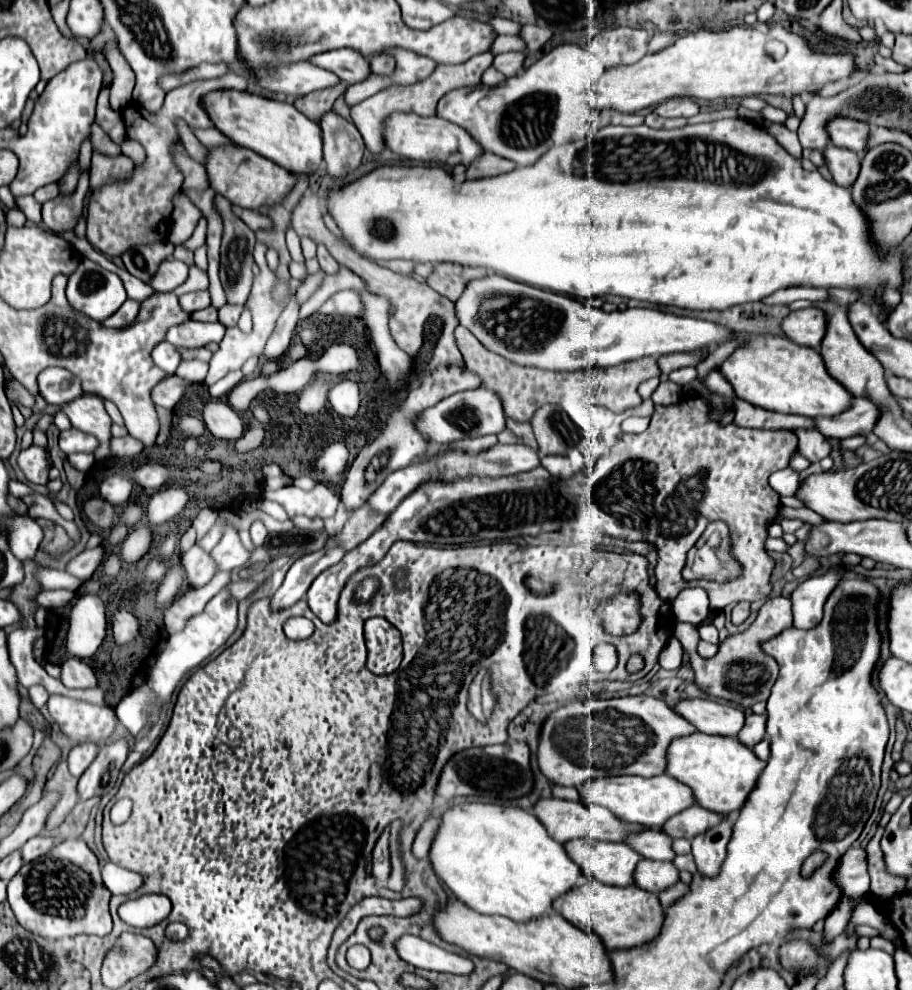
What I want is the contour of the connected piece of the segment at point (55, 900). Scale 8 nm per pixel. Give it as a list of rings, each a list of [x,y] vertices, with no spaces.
[[[68,838],[34,862],[26,862],[8,882],[8,902],[18,922],[26,930],[44,938],[110,934],[112,918],[108,912],[108,900],[110,892],[102,884],[100,864],[80,838]]]

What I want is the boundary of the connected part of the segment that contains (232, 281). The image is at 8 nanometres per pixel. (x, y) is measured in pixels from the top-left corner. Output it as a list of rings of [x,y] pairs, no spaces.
[[[217,194],[215,198],[216,208],[222,216],[224,224],[224,236],[222,236],[222,264],[220,264],[220,278],[222,278],[222,286],[226,290],[228,296],[228,304],[244,304],[250,296],[252,290],[252,250],[254,250],[254,230],[250,230],[240,218],[236,217],[232,212],[232,204],[223,196]]]

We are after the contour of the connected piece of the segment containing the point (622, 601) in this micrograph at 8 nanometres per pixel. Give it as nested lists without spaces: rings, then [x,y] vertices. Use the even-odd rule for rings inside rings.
[[[630,592],[617,594],[612,602],[602,603],[595,610],[610,634],[632,634],[640,624],[639,607],[638,594]]]

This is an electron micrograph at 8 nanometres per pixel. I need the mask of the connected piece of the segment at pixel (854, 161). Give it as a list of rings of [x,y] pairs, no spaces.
[[[830,144],[826,148],[824,156],[826,156],[826,164],[834,176],[834,182],[850,188],[856,182],[858,172],[860,172],[860,156],[852,150],[838,148],[834,144]]]

